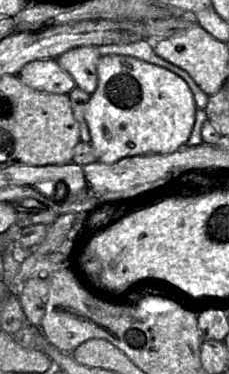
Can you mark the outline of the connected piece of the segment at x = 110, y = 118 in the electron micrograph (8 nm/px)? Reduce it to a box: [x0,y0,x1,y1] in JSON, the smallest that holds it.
[85,56,196,164]

